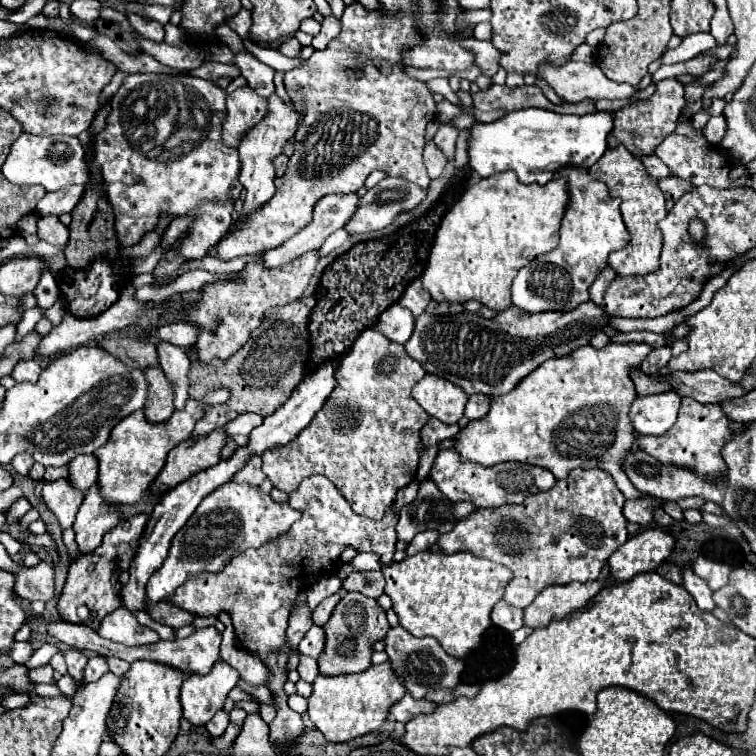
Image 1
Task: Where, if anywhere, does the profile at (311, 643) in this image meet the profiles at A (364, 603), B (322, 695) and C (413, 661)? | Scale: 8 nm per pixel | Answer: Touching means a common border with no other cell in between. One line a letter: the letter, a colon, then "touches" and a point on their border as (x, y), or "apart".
A: touches (323, 642)
B: apart
C: apart

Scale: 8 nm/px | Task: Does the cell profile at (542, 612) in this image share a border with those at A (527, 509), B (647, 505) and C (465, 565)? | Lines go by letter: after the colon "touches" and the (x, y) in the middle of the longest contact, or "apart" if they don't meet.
A: touches (559, 584)
B: apart
C: apart

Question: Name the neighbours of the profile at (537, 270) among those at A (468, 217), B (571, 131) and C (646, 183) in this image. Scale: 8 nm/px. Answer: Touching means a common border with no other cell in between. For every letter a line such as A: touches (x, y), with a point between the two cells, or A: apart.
A: touches (551, 249)
B: touches (571, 166)
C: touches (619, 210)

